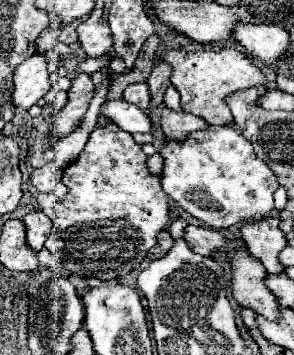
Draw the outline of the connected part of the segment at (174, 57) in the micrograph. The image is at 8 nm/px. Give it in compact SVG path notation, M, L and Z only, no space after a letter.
M230 47L218 51L204 49L204 51L192 51L188 55L184 49L174 49L174 51L166 51L162 59L170 63L174 69L170 81L180 93L184 111L204 119L210 125L232 125L232 113L224 103L226 95L232 95L232 91L266 85L264 73L250 61L248 55L244 55L238 49L230 49Z

